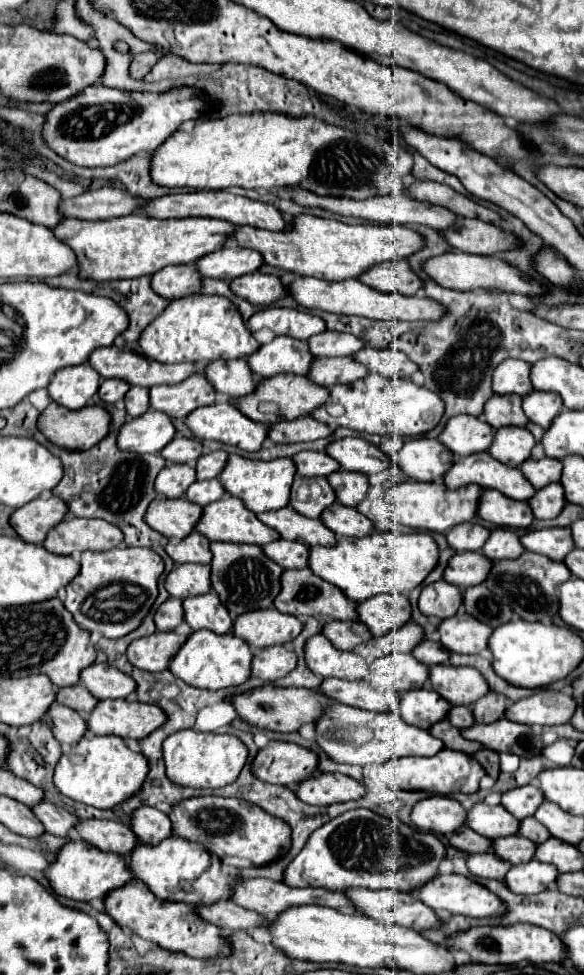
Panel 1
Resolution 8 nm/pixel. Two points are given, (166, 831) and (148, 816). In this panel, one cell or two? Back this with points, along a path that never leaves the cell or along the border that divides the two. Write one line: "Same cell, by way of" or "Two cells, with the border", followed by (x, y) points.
Same cell, by way of (159, 820)

